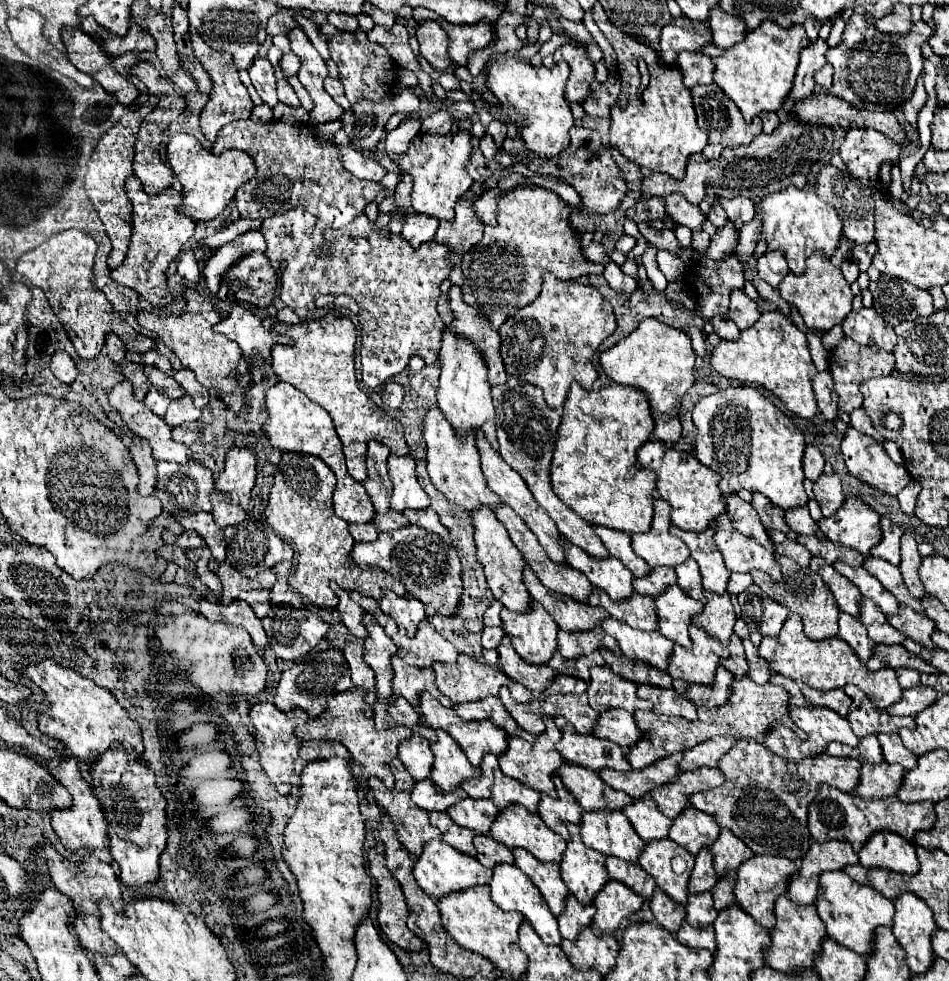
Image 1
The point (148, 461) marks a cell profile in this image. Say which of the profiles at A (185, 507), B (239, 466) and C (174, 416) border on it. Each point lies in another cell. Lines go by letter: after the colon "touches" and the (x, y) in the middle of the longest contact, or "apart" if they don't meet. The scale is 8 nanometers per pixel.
A: touches (156, 477)
B: apart
C: apart

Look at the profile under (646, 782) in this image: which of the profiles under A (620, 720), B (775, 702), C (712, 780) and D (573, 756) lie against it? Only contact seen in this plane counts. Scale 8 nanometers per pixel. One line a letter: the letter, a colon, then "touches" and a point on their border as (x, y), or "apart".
A: apart
B: touches (656, 760)
C: touches (665, 783)
D: touches (614, 769)

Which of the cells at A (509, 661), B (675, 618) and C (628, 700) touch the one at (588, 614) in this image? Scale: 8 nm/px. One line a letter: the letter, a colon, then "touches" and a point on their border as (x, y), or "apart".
A: apart
B: apart
C: apart

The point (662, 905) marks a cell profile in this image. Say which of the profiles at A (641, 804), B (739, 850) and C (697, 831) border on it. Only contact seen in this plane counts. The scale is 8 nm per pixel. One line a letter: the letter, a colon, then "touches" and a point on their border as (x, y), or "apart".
A: apart
B: apart
C: apart

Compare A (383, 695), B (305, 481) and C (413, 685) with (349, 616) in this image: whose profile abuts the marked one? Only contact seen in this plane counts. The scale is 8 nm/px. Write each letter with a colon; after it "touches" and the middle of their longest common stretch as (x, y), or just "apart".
A: touches (364, 626)
B: touches (334, 591)
C: apart

